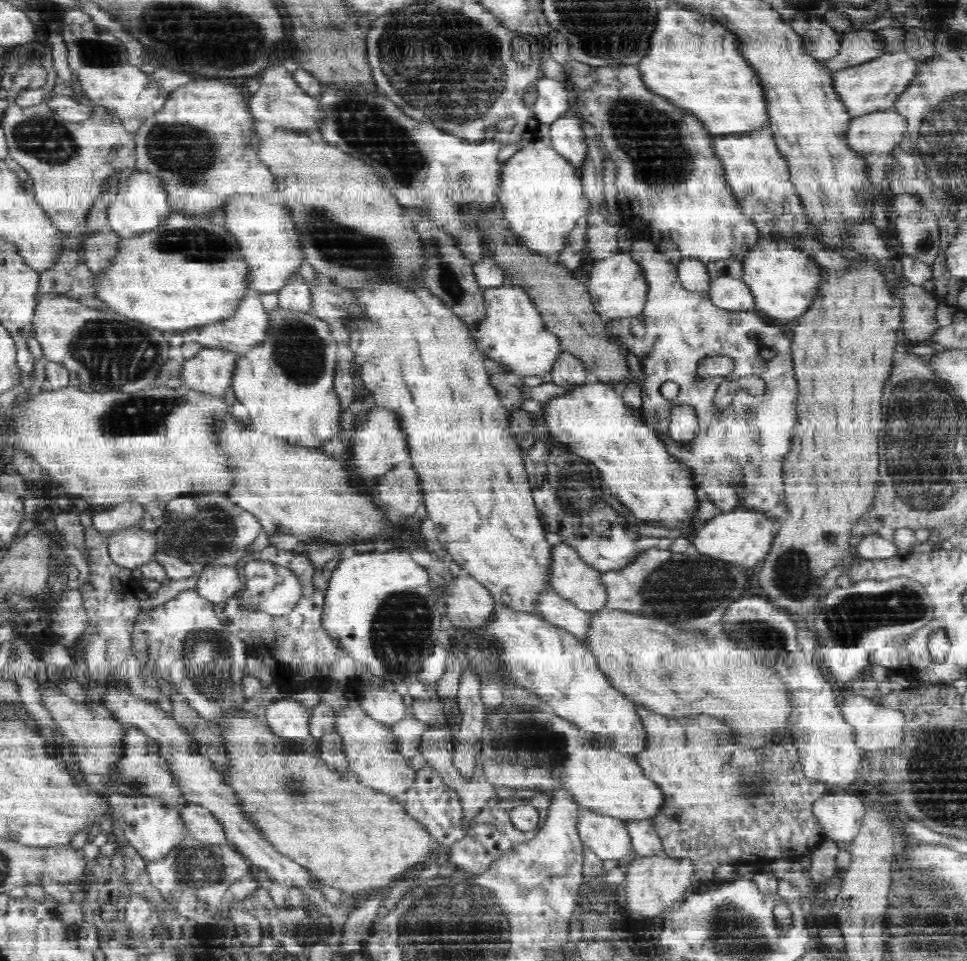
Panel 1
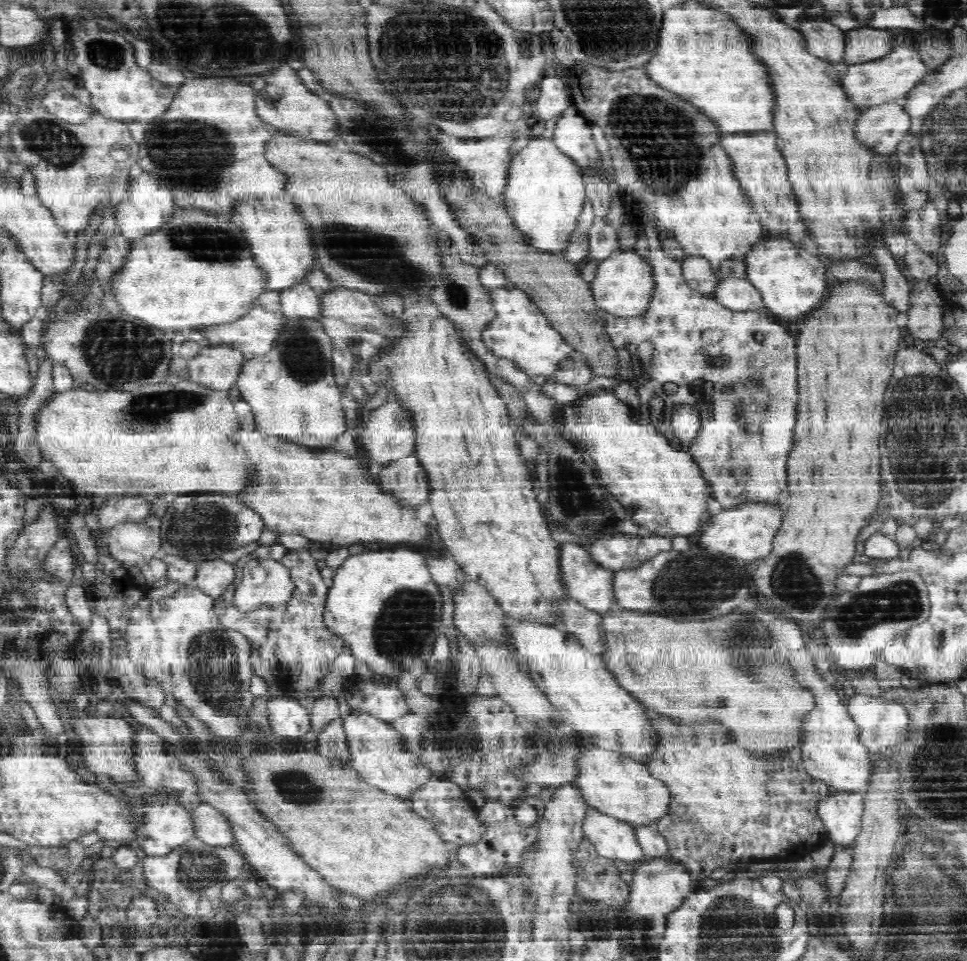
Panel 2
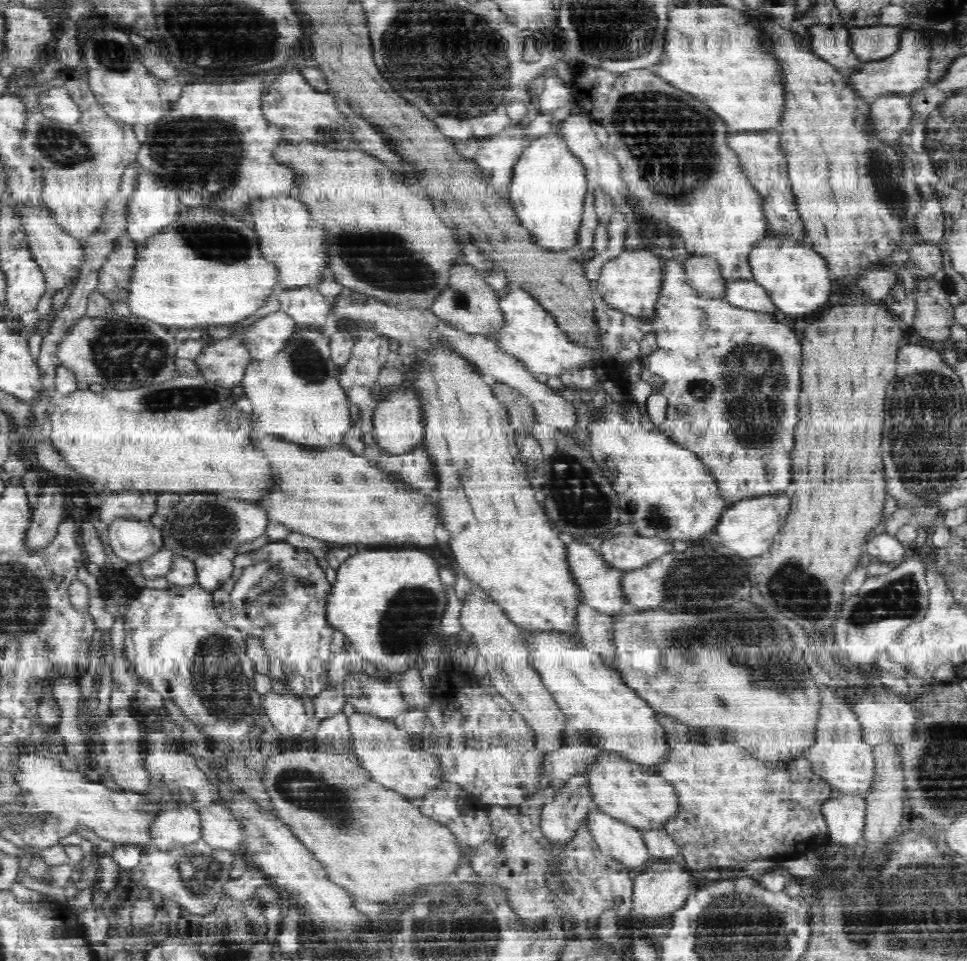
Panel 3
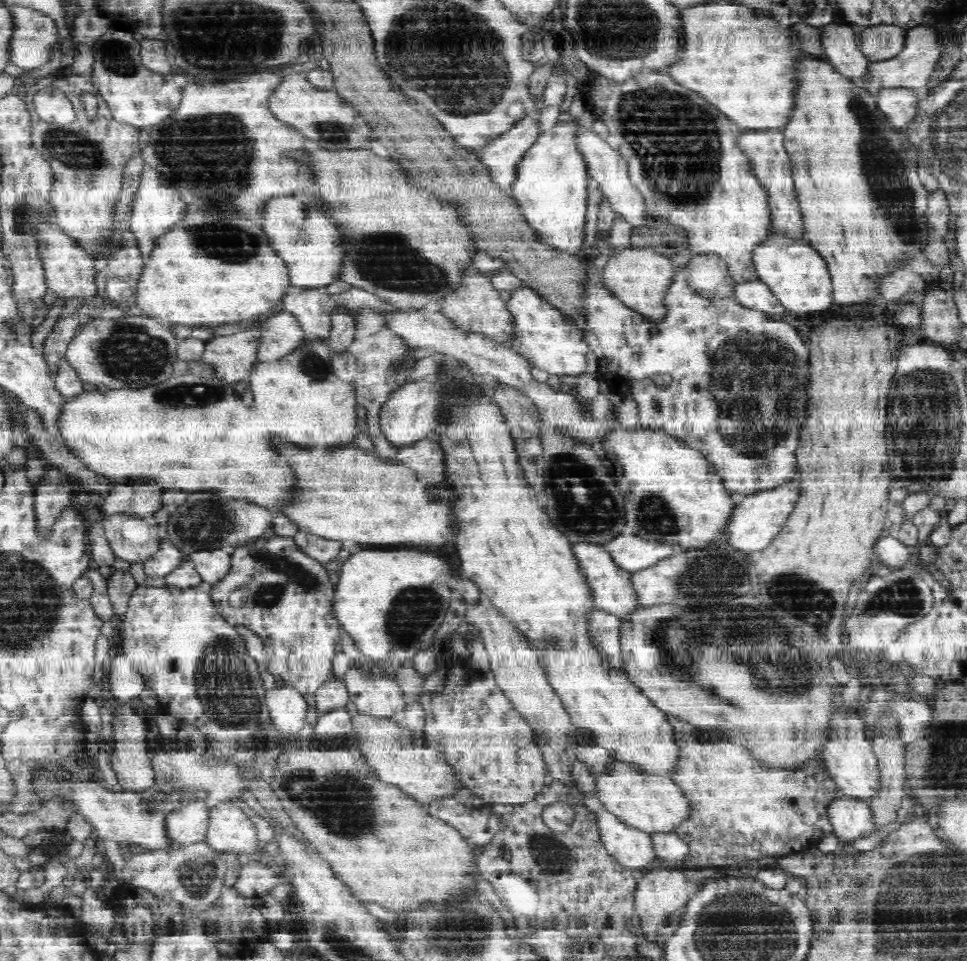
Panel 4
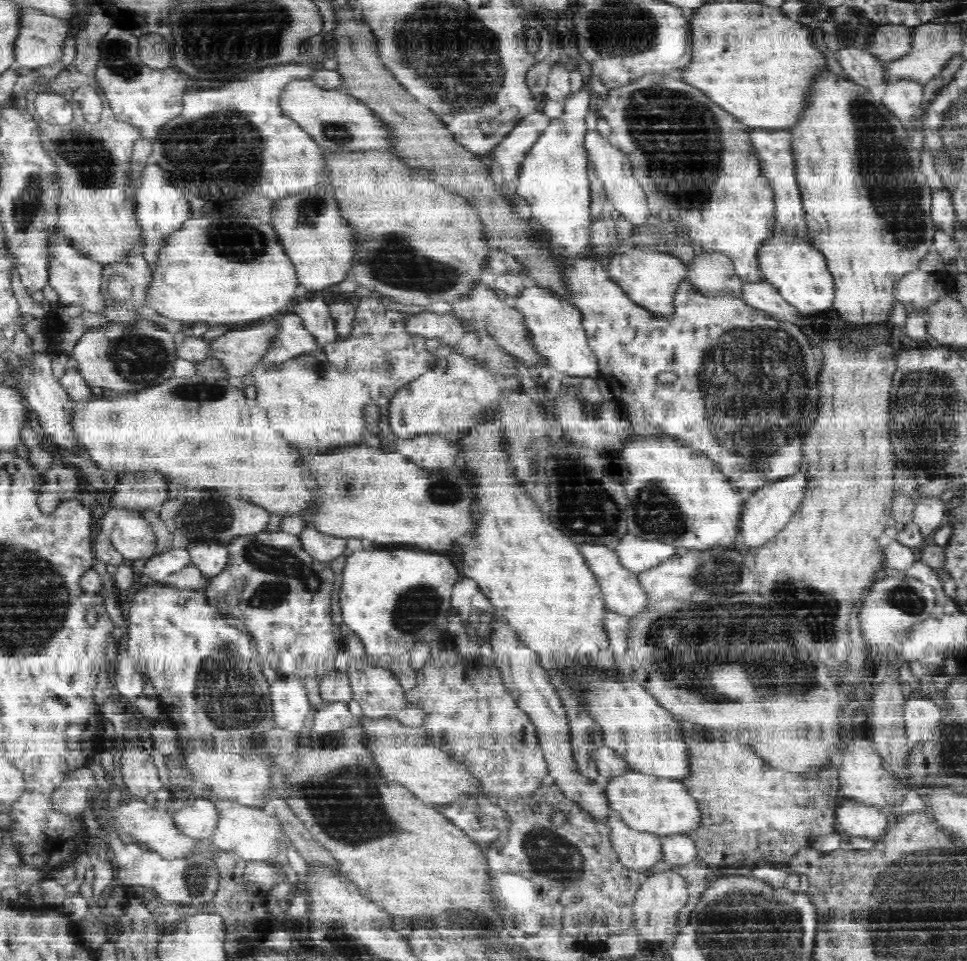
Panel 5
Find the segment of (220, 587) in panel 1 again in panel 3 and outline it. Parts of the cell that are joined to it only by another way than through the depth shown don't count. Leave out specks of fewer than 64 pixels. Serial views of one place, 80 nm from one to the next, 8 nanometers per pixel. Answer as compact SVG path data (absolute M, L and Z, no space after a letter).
M229 553L200 554L194 562L198 584L207 591L216 590L230 576L233 568Z

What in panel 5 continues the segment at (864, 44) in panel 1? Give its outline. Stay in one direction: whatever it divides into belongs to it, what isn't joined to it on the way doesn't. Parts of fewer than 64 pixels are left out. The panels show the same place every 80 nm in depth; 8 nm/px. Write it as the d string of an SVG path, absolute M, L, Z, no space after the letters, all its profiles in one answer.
M902 24L882 25L869 48L882 60L895 61L908 56L913 47L913 27Z

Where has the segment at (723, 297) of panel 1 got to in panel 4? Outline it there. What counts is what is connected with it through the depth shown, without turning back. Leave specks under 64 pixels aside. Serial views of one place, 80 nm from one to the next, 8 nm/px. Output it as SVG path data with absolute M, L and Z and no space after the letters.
M761 280L738 283L735 296L738 302L746 308L758 309L771 317L784 316L788 310L779 300L773 290Z

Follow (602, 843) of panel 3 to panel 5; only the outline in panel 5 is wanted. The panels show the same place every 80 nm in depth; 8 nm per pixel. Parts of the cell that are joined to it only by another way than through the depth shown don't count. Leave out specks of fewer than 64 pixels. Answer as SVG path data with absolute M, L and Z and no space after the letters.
M616 811L611 814L607 824L612 829L614 848L619 861L641 877L652 874L650 870L654 868L654 864L663 860L661 837L630 828Z

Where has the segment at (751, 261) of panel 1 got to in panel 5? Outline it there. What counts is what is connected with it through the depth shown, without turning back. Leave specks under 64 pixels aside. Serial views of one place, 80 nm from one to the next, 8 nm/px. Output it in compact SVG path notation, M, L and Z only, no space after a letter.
M775 232L759 250L758 258L766 275L765 280L772 282L780 294L802 314L828 310L835 299L835 282L824 253L806 238L786 236L785 233Z

